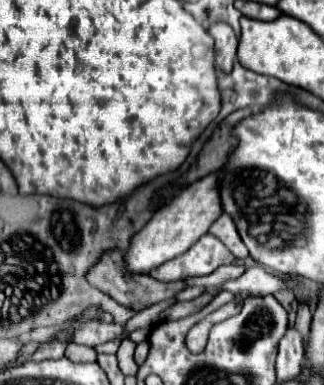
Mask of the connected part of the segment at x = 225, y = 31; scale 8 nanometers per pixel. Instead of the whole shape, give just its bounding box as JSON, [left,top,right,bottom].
[208,22,238,74]

